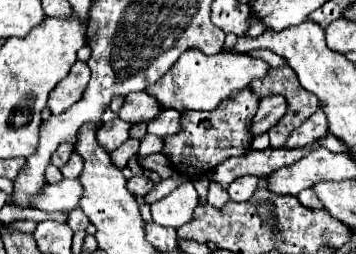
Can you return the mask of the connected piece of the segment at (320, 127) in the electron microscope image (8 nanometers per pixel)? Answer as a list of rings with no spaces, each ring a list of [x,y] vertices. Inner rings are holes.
[[[318,107],[316,113],[308,121],[304,121],[304,125],[300,125],[300,129],[292,131],[292,137],[286,141],[284,147],[290,147],[290,149],[294,149],[294,147],[308,147],[316,139],[324,137],[326,133],[328,133],[328,121],[324,117],[324,111]]]

